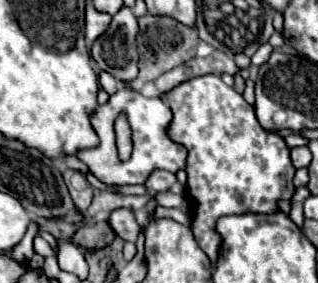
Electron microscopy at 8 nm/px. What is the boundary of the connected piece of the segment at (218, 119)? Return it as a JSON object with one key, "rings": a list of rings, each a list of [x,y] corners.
{"rings":[[[215,74],[191,78],[187,82],[175,86],[173,90],[165,92],[161,98],[173,112],[173,120],[167,126],[167,136],[173,142],[177,142],[179,146],[187,148],[187,164],[185,164],[187,196],[193,200],[191,230],[193,230],[193,236],[195,236],[199,248],[209,256],[211,264],[215,264],[217,256],[219,256],[219,248],[223,244],[221,234],[215,230],[215,224],[221,216],[247,214],[247,212],[275,214],[279,210],[279,206],[277,206],[279,200],[293,198],[295,168],[293,168],[291,156],[289,156],[291,150],[287,148],[283,136],[263,132],[263,128],[259,128],[259,122],[255,120],[253,106],[247,104],[239,92],[235,92]]]}

